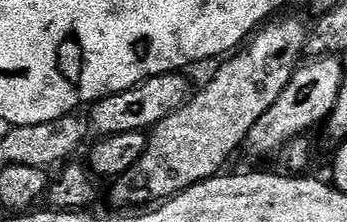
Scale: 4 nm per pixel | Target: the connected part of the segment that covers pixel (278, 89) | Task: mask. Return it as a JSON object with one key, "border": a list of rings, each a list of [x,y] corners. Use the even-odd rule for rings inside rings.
{"border":[[[281,16],[259,27],[245,47],[219,63],[223,64],[215,70],[214,77],[199,92],[197,89],[186,103],[180,105],[172,114],[168,114],[168,118],[164,118],[152,129],[146,142],[144,158],[140,158],[140,162],[136,162],[132,170],[113,181],[114,189],[111,190],[110,196],[116,203],[154,206],[170,199],[177,192],[183,192],[200,182],[210,180],[225,169],[222,167],[229,162],[230,155],[245,145],[252,126],[275,105],[276,98],[279,98],[288,86],[289,80],[299,69],[300,61],[303,59],[308,35],[307,25],[302,25],[294,16]]]}

